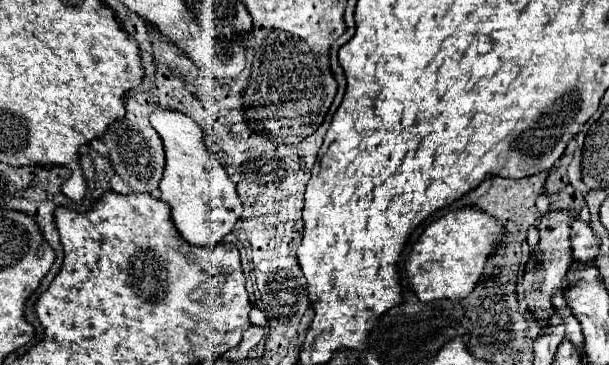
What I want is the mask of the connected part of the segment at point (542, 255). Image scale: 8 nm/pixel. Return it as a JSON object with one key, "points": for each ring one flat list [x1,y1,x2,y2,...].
{"points":[[566,208,566,210,552,210,548,214,542,216,538,230,540,230,540,242,538,242,538,250,530,256,530,262,526,264,526,270,522,274,522,282,520,282,520,290,518,290,518,298,522,296,526,300,528,310,536,316,536,322,546,330,546,320,550,316,552,308,552,294,556,290,560,290,564,286,564,278,566,272,572,266,572,248,570,248,570,222,576,218,576,210,574,208]]}

